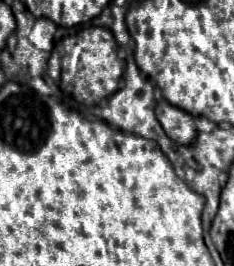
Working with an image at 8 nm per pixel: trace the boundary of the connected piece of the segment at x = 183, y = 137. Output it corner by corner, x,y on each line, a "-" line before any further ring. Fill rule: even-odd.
160,99
156,103
156,117
172,141
182,143
182,145
194,143
196,127
190,113
170,105
166,99

